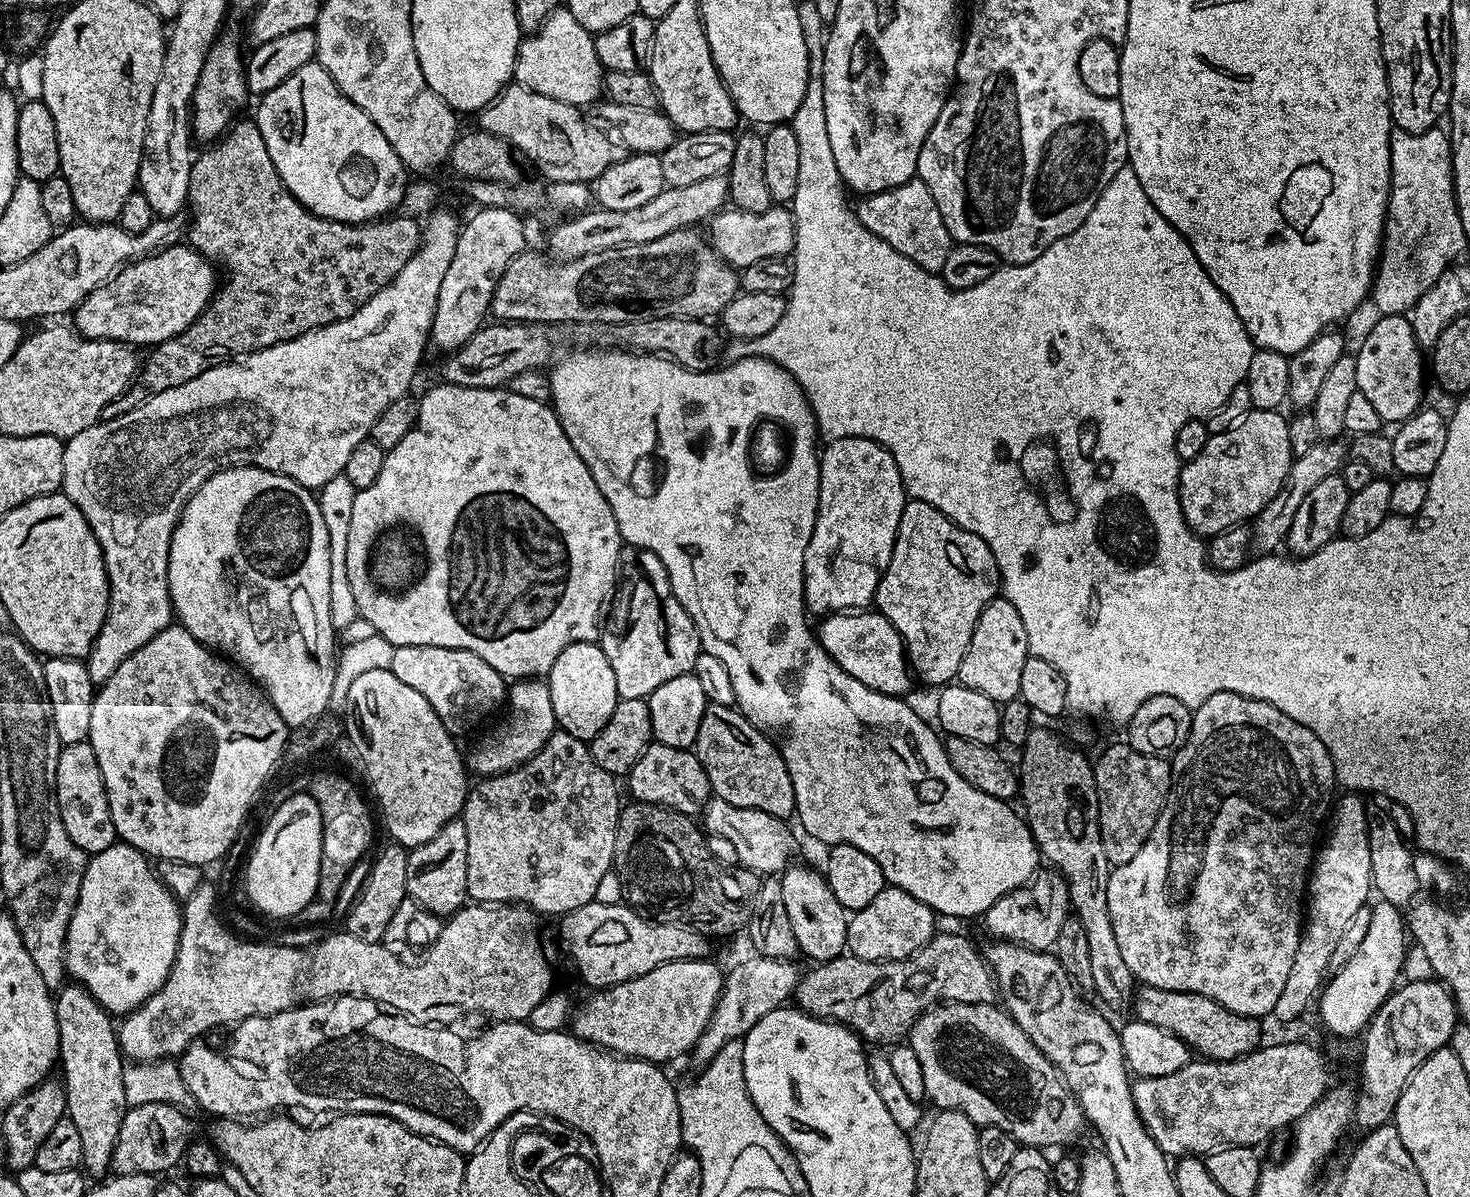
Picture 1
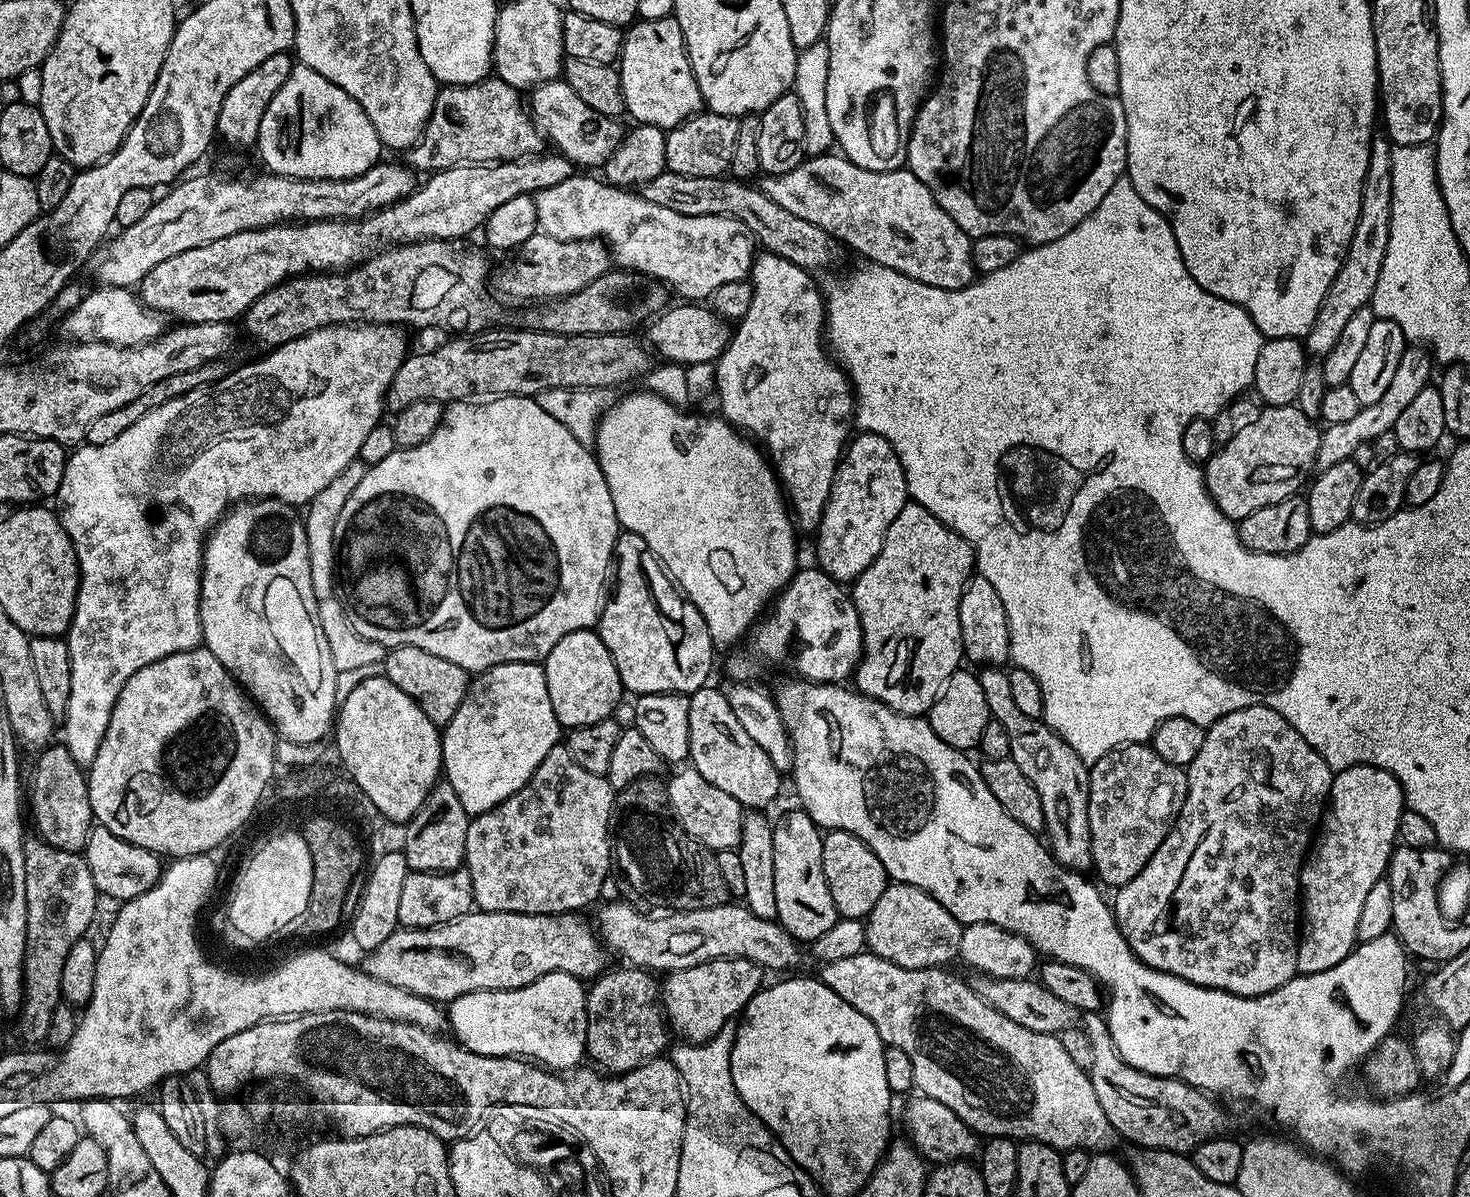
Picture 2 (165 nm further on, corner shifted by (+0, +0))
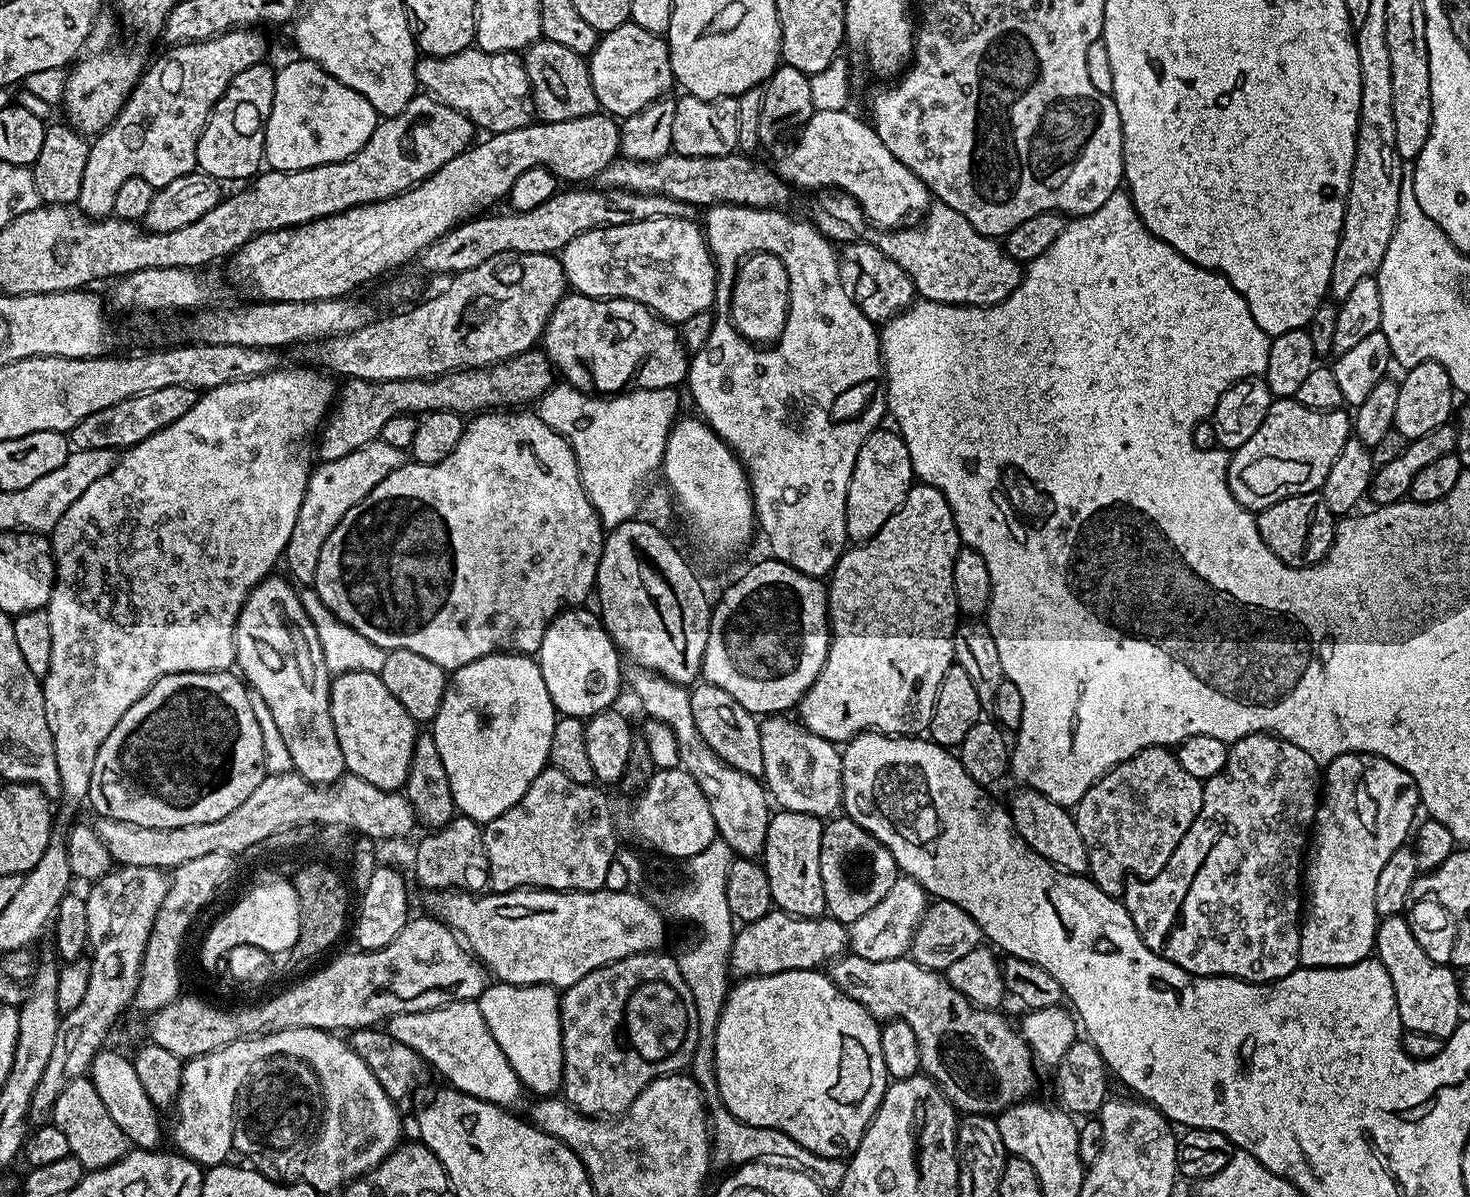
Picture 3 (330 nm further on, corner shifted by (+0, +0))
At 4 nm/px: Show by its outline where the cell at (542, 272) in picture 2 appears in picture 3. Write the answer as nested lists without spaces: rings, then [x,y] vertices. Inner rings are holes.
[[[506,251],[482,262],[474,270],[455,273],[449,280],[452,281],[448,288],[442,289],[425,304],[405,307],[408,309],[397,316],[373,319],[372,323],[341,336],[293,344],[290,352],[305,365],[321,366],[337,377],[340,375],[354,380],[430,380],[433,376],[460,372],[464,368],[484,368],[531,351],[541,341],[550,314],[568,290],[564,268],[559,257],[553,253]]]

